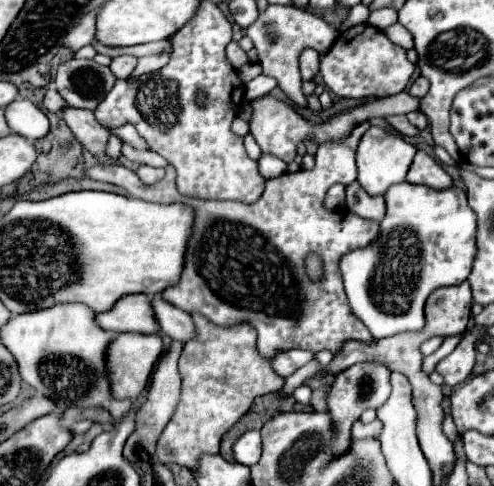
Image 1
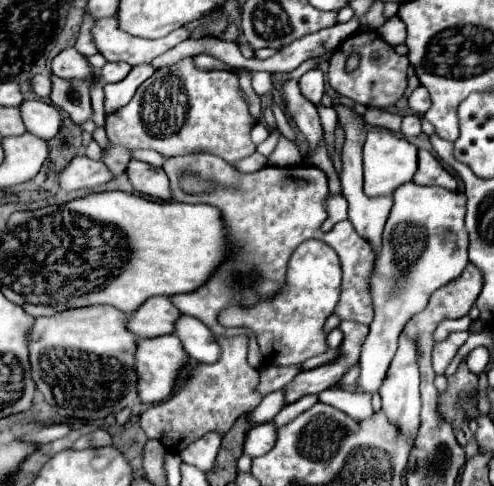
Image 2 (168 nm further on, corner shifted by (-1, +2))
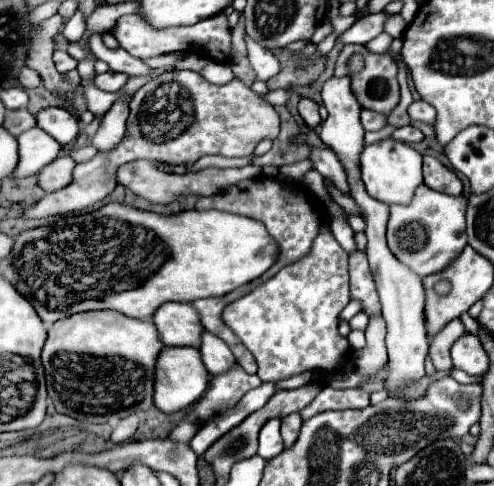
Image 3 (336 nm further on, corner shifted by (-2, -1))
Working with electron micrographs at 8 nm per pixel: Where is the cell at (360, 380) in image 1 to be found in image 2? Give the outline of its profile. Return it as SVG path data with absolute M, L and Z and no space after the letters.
M406 182L394 190L394 206L382 234L382 252L374 260L368 280L374 320L360 354L360 376L356 380L360 392L374 394L380 390L406 322L426 308L434 290L458 278L470 262L464 216L466 196L462 192L418 186L414 182Z

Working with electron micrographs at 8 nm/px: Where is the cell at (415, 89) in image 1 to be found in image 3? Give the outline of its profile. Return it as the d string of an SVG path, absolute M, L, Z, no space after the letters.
M413 101L409 105L409 115L411 115L413 121L423 121L423 123L427 123L431 127L435 123L435 109L425 101Z

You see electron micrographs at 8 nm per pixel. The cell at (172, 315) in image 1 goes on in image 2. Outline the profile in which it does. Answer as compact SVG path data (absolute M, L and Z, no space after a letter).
M182 314L176 320L176 328L174 334L180 338L184 350L200 362L216 362L220 356L220 348L212 336L212 332L206 328L206 324L202 324L200 320L196 320L194 316Z

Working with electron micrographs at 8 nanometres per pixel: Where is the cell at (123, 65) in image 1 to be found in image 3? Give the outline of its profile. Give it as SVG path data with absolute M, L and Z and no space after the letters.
M107 71L107 73L101 73L101 75L95 75L93 83L95 87L103 89L103 91L119 91L125 83L127 83L127 75L125 73L115 73L115 71Z

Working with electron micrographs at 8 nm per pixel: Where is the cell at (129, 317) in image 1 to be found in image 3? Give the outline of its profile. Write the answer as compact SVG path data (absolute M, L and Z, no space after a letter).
M165 303L163 307L159 307L153 315L153 321L157 325L159 337L165 345L183 345L183 347L199 347L201 343L201 333L203 333L203 325L199 323L199 313L195 311L193 305L187 303Z

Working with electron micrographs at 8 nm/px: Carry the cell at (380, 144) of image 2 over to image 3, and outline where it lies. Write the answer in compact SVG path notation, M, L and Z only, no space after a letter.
M383 139L379 143L367 145L361 153L361 179L367 187L367 193L387 205L393 203L409 203L411 195L415 193L415 187L423 183L423 155L411 149L407 143L393 141L393 139Z

